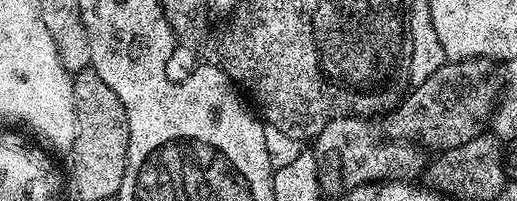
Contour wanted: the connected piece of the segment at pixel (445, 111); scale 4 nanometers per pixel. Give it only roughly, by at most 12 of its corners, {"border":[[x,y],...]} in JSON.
{"border":[[445,62],[386,113],[392,142],[445,152],[484,135],[501,72]]}

